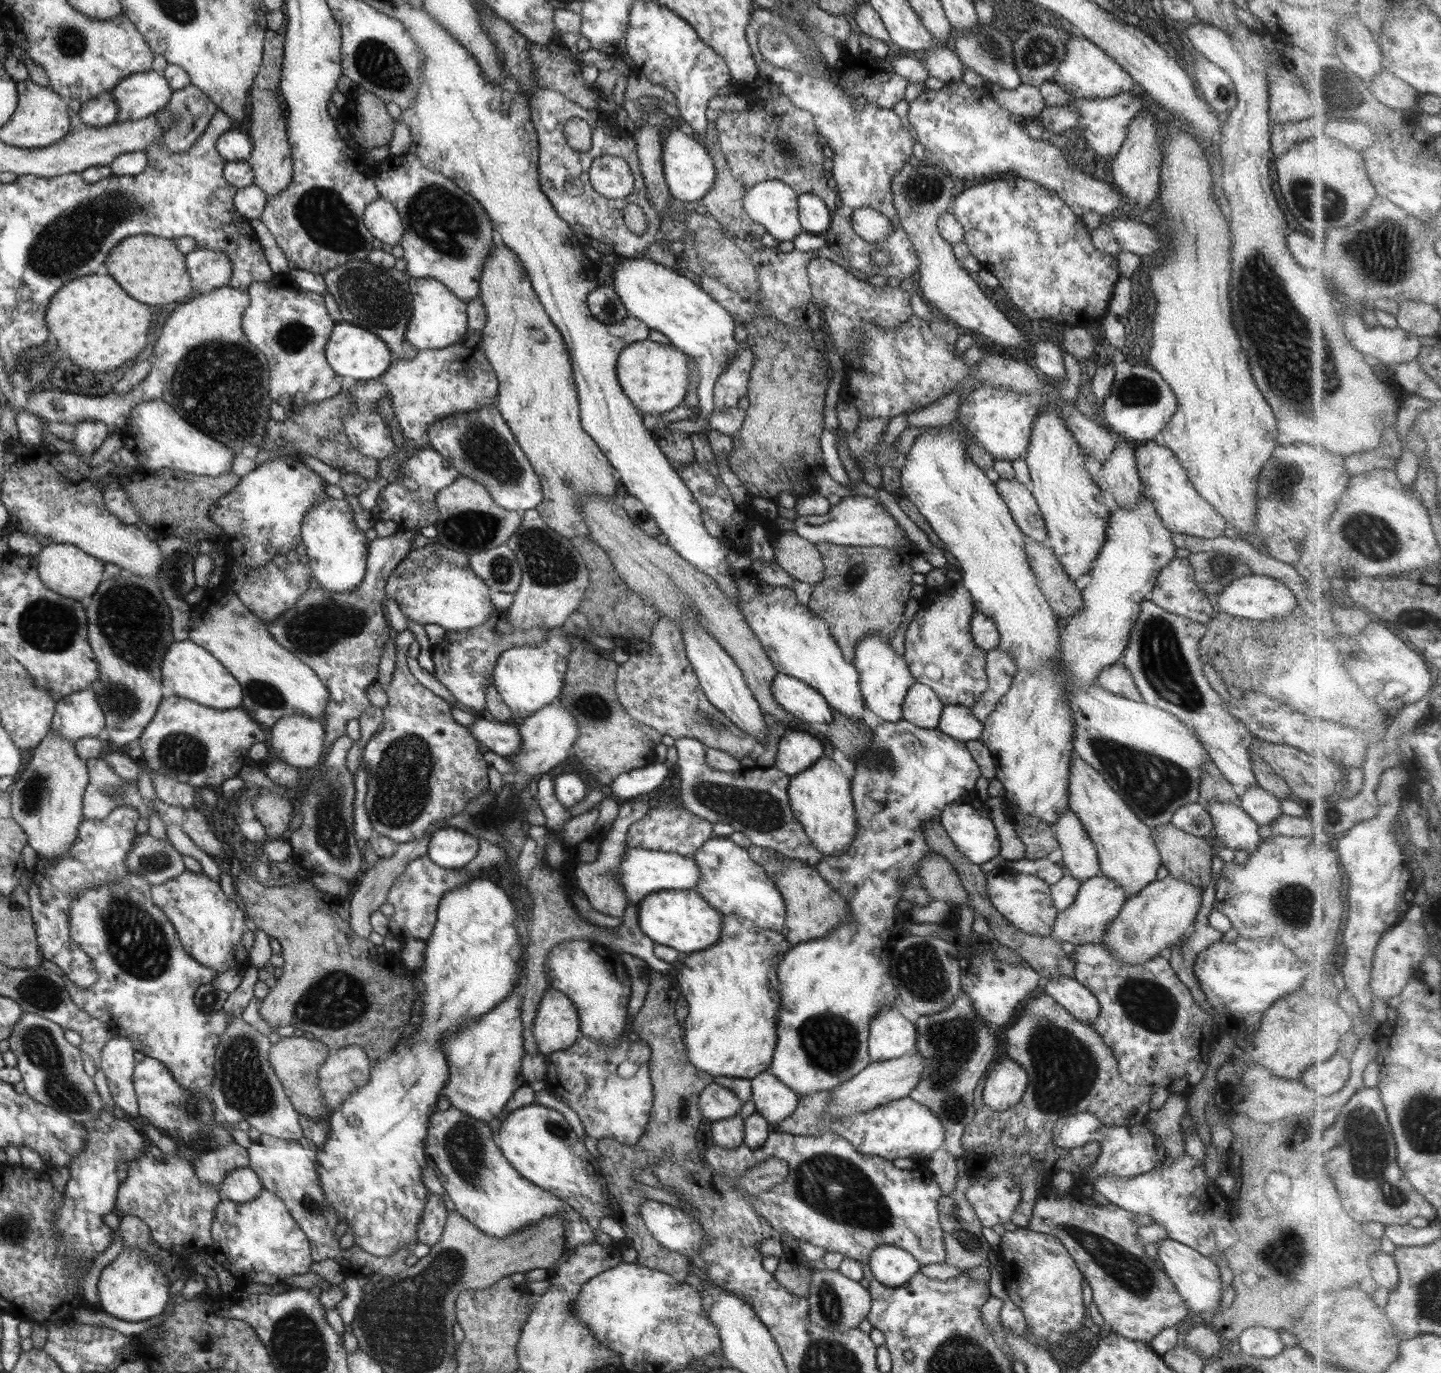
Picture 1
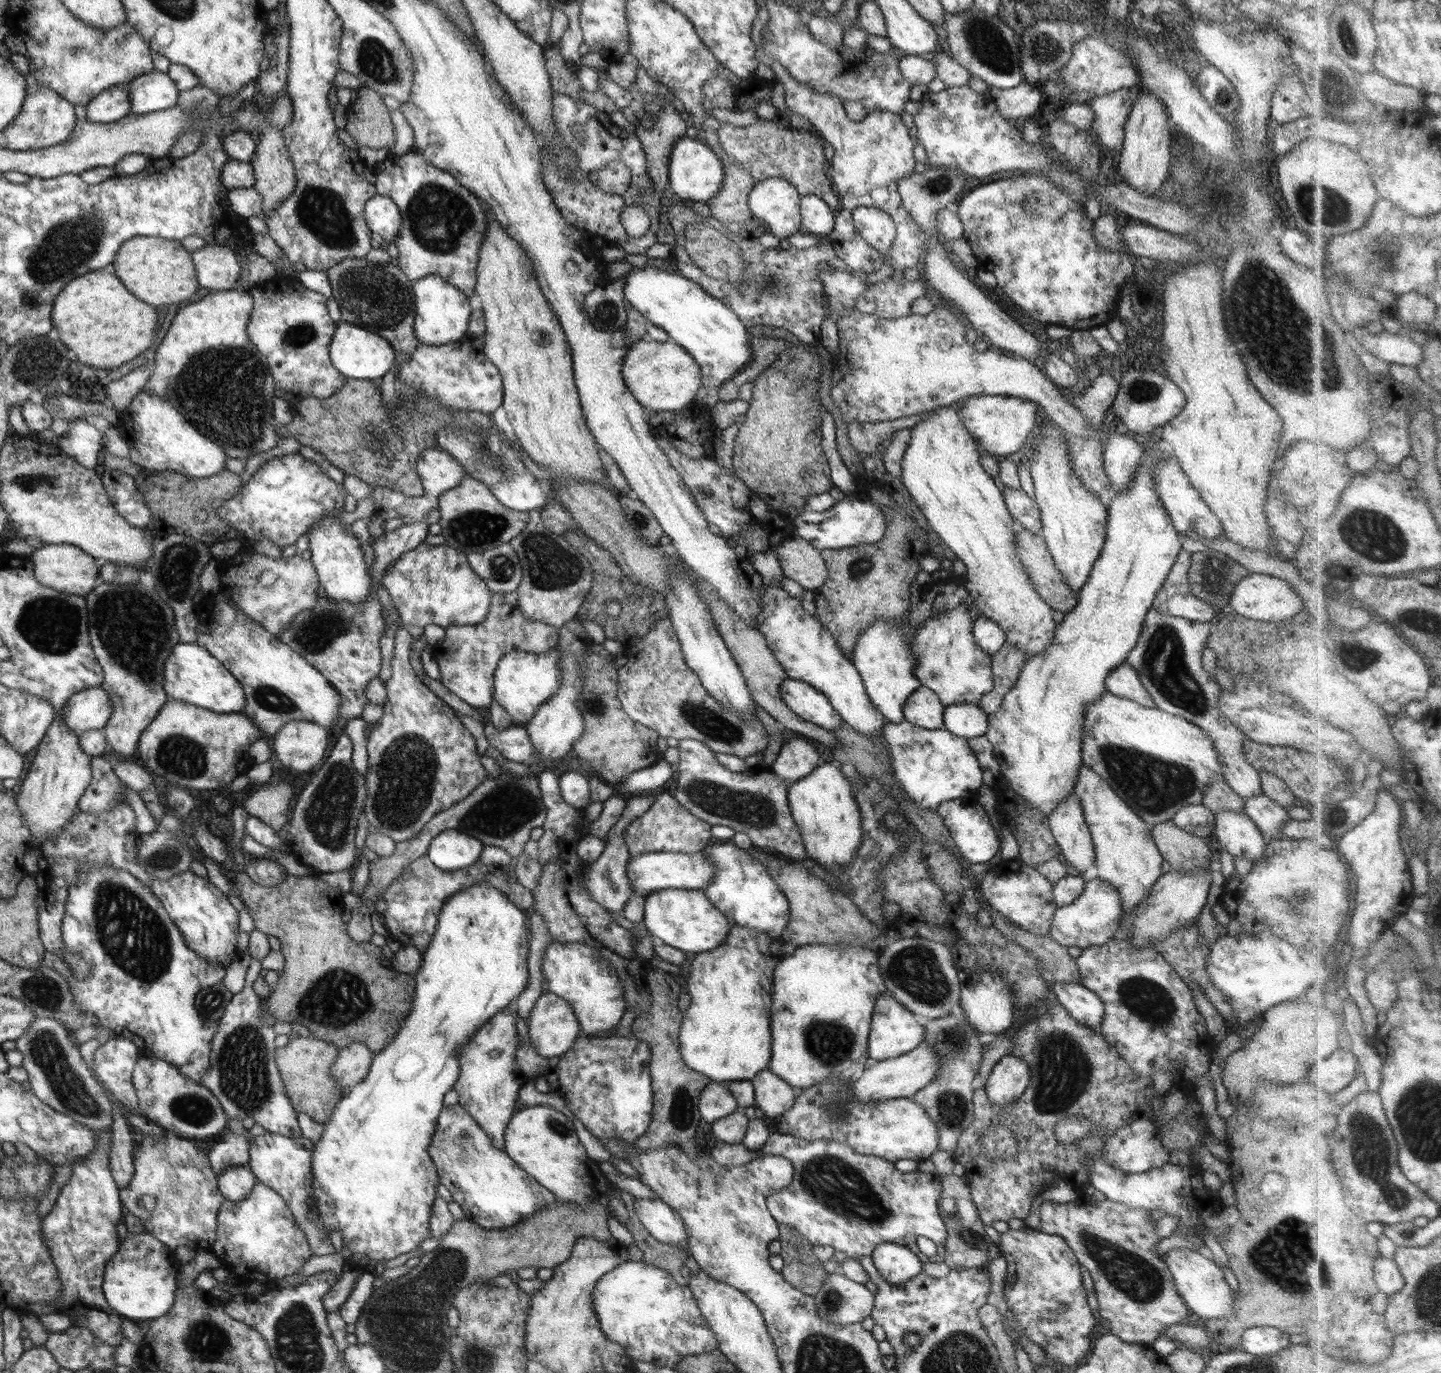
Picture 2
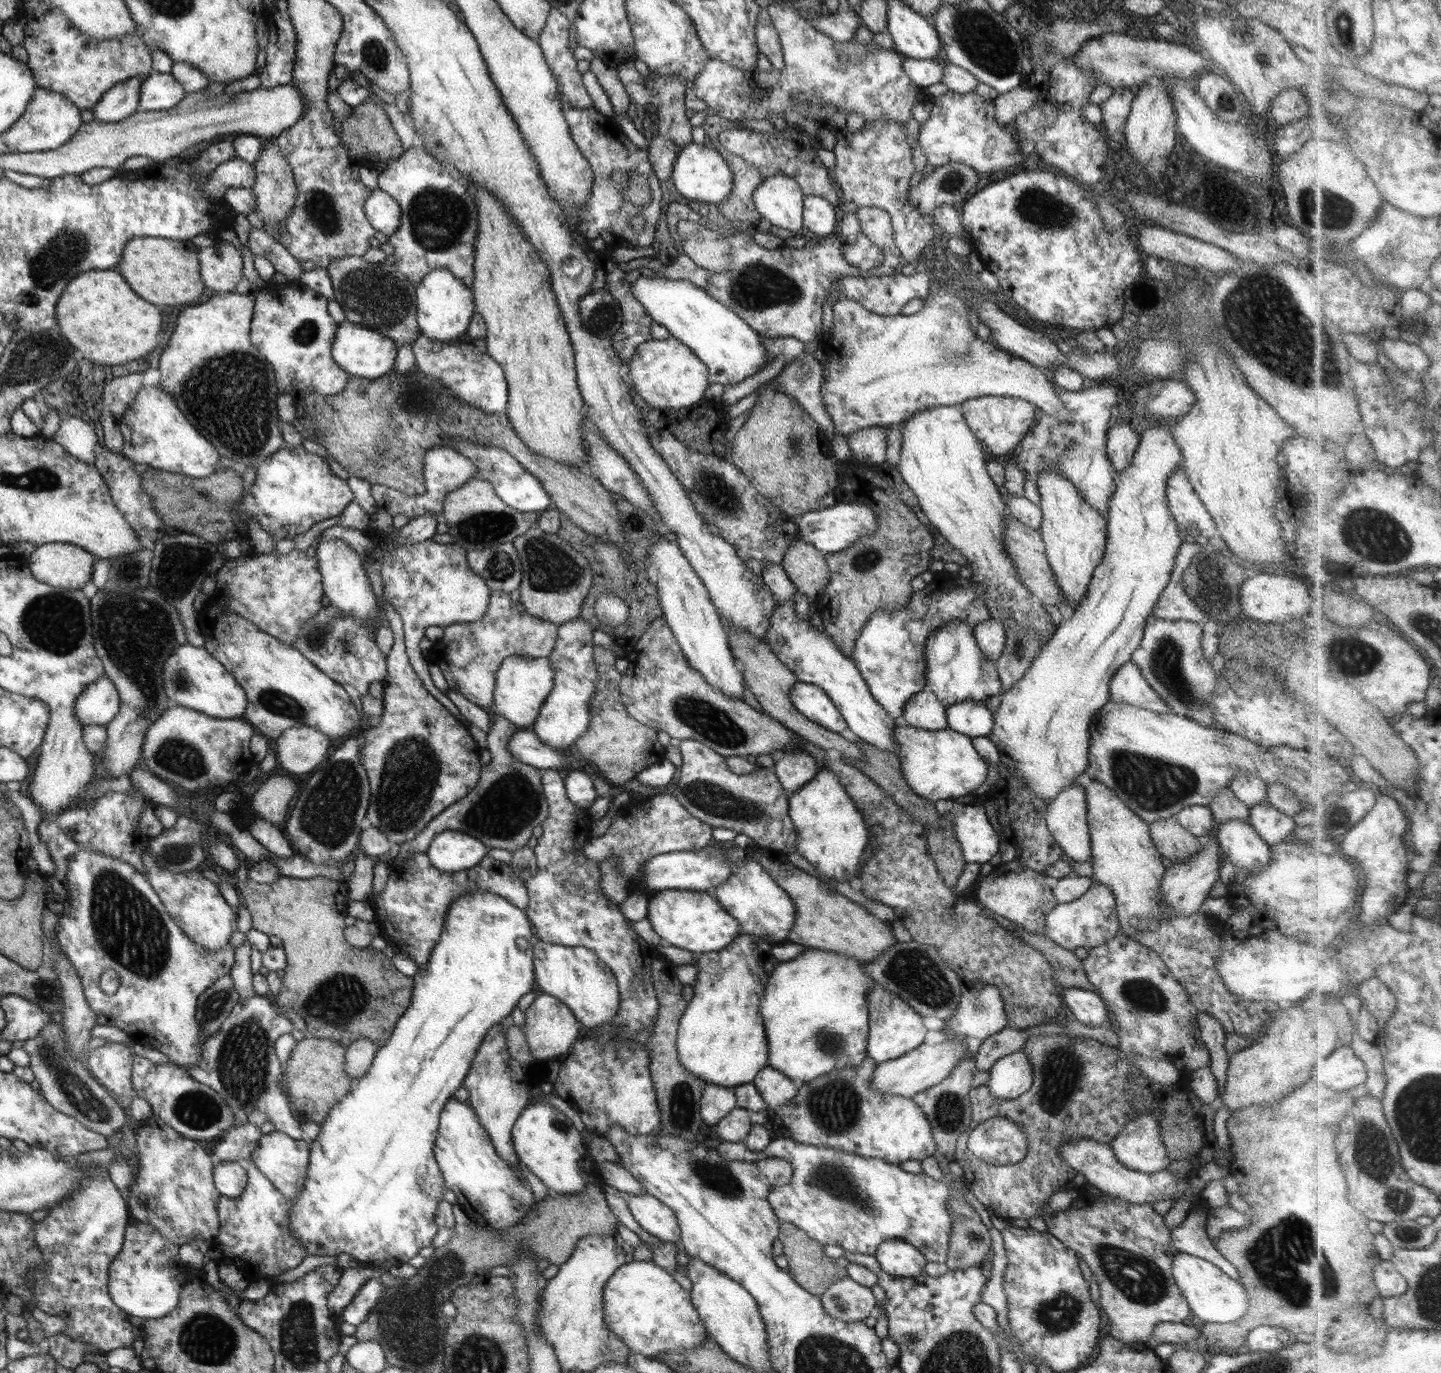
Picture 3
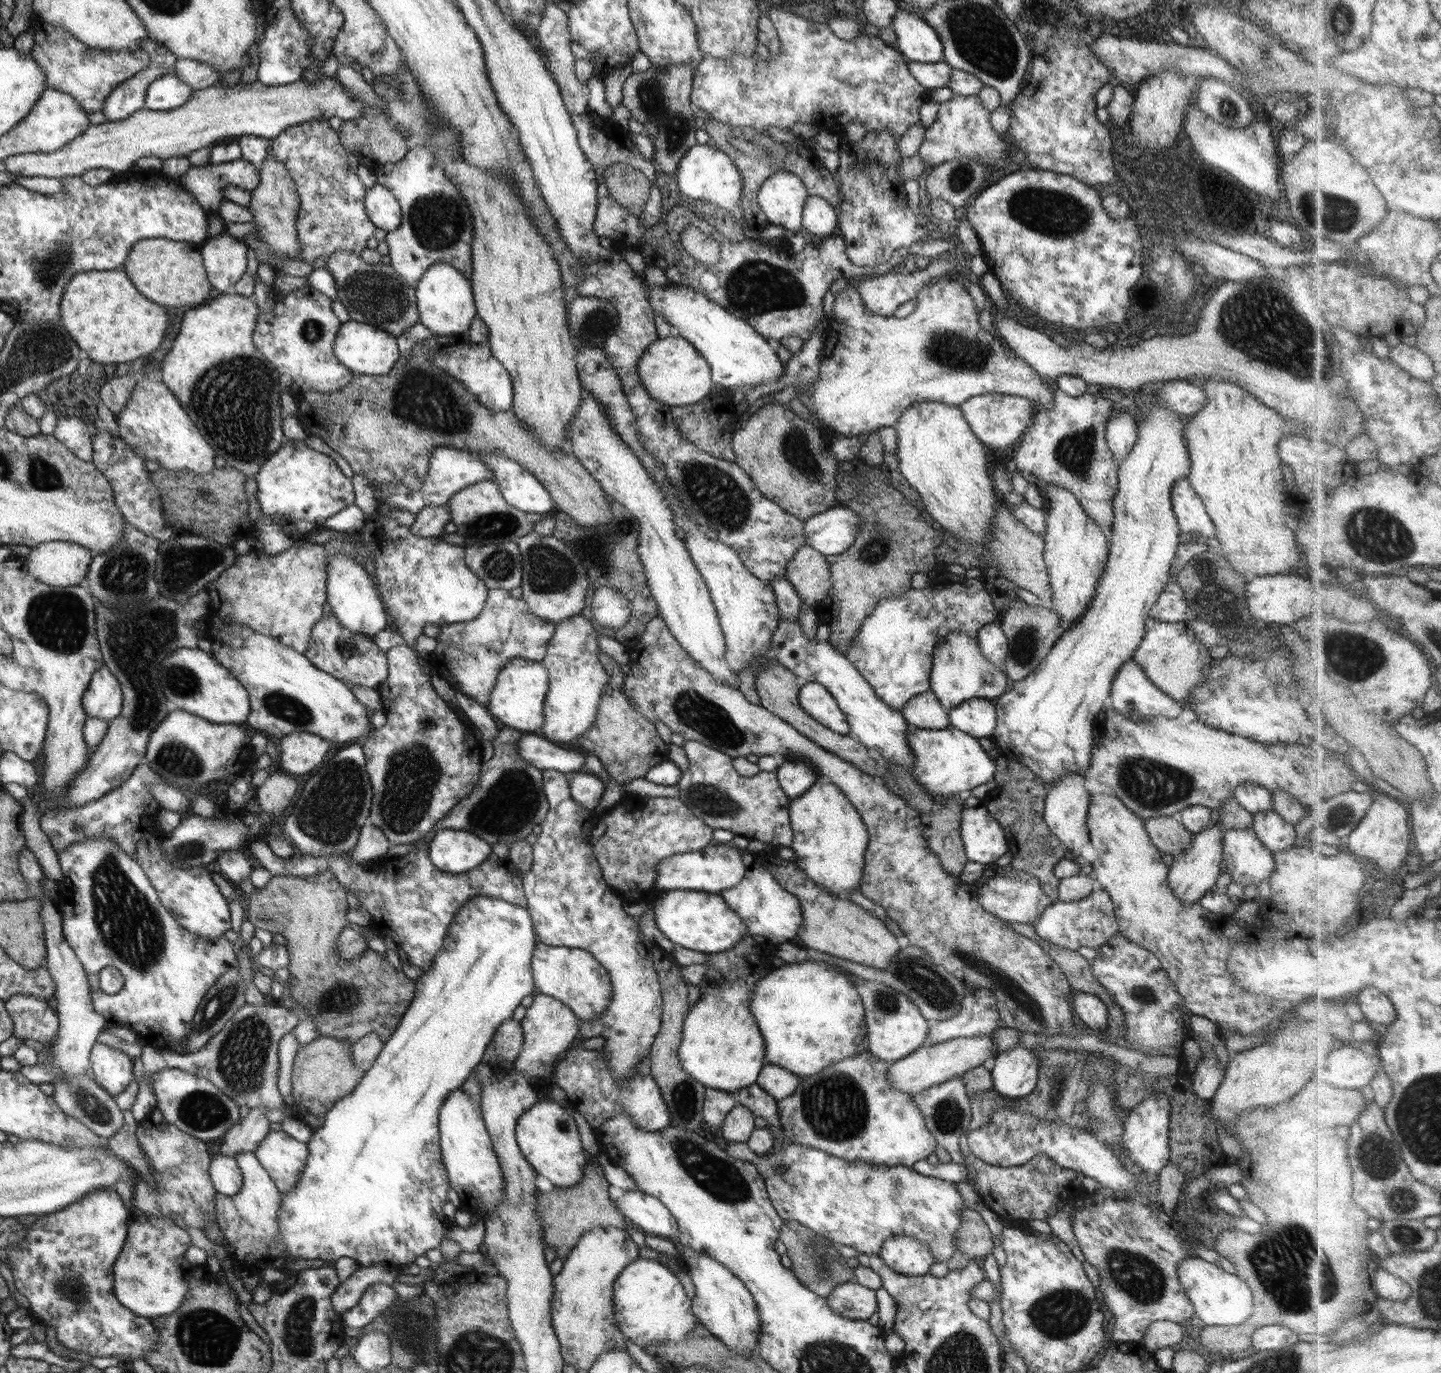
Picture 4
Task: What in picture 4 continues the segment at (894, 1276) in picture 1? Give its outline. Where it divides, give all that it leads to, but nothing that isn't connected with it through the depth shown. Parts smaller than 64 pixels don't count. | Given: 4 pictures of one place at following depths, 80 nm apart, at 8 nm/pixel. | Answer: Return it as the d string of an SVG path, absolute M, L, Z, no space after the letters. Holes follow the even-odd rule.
M891 1236L887 1238L882 1243L879 1255L888 1268L906 1276L922 1276L929 1273L930 1266L935 1263L934 1257L929 1251L929 1246L909 1236Z

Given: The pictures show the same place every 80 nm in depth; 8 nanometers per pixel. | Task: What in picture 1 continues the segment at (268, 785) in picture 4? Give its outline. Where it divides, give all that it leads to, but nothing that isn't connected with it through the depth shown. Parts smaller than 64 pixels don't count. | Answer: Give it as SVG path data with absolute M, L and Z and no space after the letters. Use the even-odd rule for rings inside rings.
M265 791L254 799L253 807L256 809L258 821L265 826L270 838L280 838L290 826L292 804L288 802L288 798Z

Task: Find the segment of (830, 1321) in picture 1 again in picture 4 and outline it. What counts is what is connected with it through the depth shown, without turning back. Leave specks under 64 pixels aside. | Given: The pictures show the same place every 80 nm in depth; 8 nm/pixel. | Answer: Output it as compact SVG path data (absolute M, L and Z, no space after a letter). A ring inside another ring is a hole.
M855 1280L839 1284L827 1297L828 1307L842 1318L876 1319L878 1306L875 1291L858 1284Z

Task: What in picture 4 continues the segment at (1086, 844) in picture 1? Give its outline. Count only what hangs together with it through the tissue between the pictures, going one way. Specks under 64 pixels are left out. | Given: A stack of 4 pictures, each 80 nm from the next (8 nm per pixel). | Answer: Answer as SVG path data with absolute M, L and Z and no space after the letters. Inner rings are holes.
M1065 774L1057 782L1048 784L1047 795L1044 799L1043 819L1052 833L1076 856L1080 856L1084 844L1089 841L1089 831L1087 828L1087 810L1089 807L1090 794L1086 787L1086 776L1079 774Z

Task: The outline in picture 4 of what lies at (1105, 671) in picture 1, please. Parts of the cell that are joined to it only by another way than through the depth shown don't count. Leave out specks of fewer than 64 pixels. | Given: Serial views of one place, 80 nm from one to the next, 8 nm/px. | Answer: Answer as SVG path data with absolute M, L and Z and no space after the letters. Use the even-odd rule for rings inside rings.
M1133 658L1128 659L1118 669L1111 688L1110 700L1112 700L1113 709L1129 716L1134 722L1150 722L1150 719L1155 716L1176 718L1184 709L1181 702L1176 702L1168 695L1164 695L1158 687L1154 687L1154 684L1146 678L1145 672Z

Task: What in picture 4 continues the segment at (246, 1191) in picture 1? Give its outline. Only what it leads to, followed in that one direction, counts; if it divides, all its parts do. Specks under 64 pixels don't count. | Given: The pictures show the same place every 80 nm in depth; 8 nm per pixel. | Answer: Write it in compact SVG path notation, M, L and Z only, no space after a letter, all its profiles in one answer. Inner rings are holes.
M212 1156L208 1174L218 1193L224 1196L234 1196L244 1186L241 1168L234 1157Z

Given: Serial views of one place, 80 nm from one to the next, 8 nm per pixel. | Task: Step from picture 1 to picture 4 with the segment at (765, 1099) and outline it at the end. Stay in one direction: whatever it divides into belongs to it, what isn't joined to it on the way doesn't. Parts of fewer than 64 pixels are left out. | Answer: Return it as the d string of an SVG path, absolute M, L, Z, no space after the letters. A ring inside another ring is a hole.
M769 1063L762 1068L755 1082L762 1091L766 1091L776 1101L786 1099L796 1093L796 1088L800 1083L796 1075Z

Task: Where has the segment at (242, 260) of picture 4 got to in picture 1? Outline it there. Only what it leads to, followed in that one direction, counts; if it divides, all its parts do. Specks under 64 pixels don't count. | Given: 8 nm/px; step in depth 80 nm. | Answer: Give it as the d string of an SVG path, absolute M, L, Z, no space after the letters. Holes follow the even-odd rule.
M197 248L186 255L186 263L193 287L204 294L215 288L225 287L232 278L232 260L224 252Z

